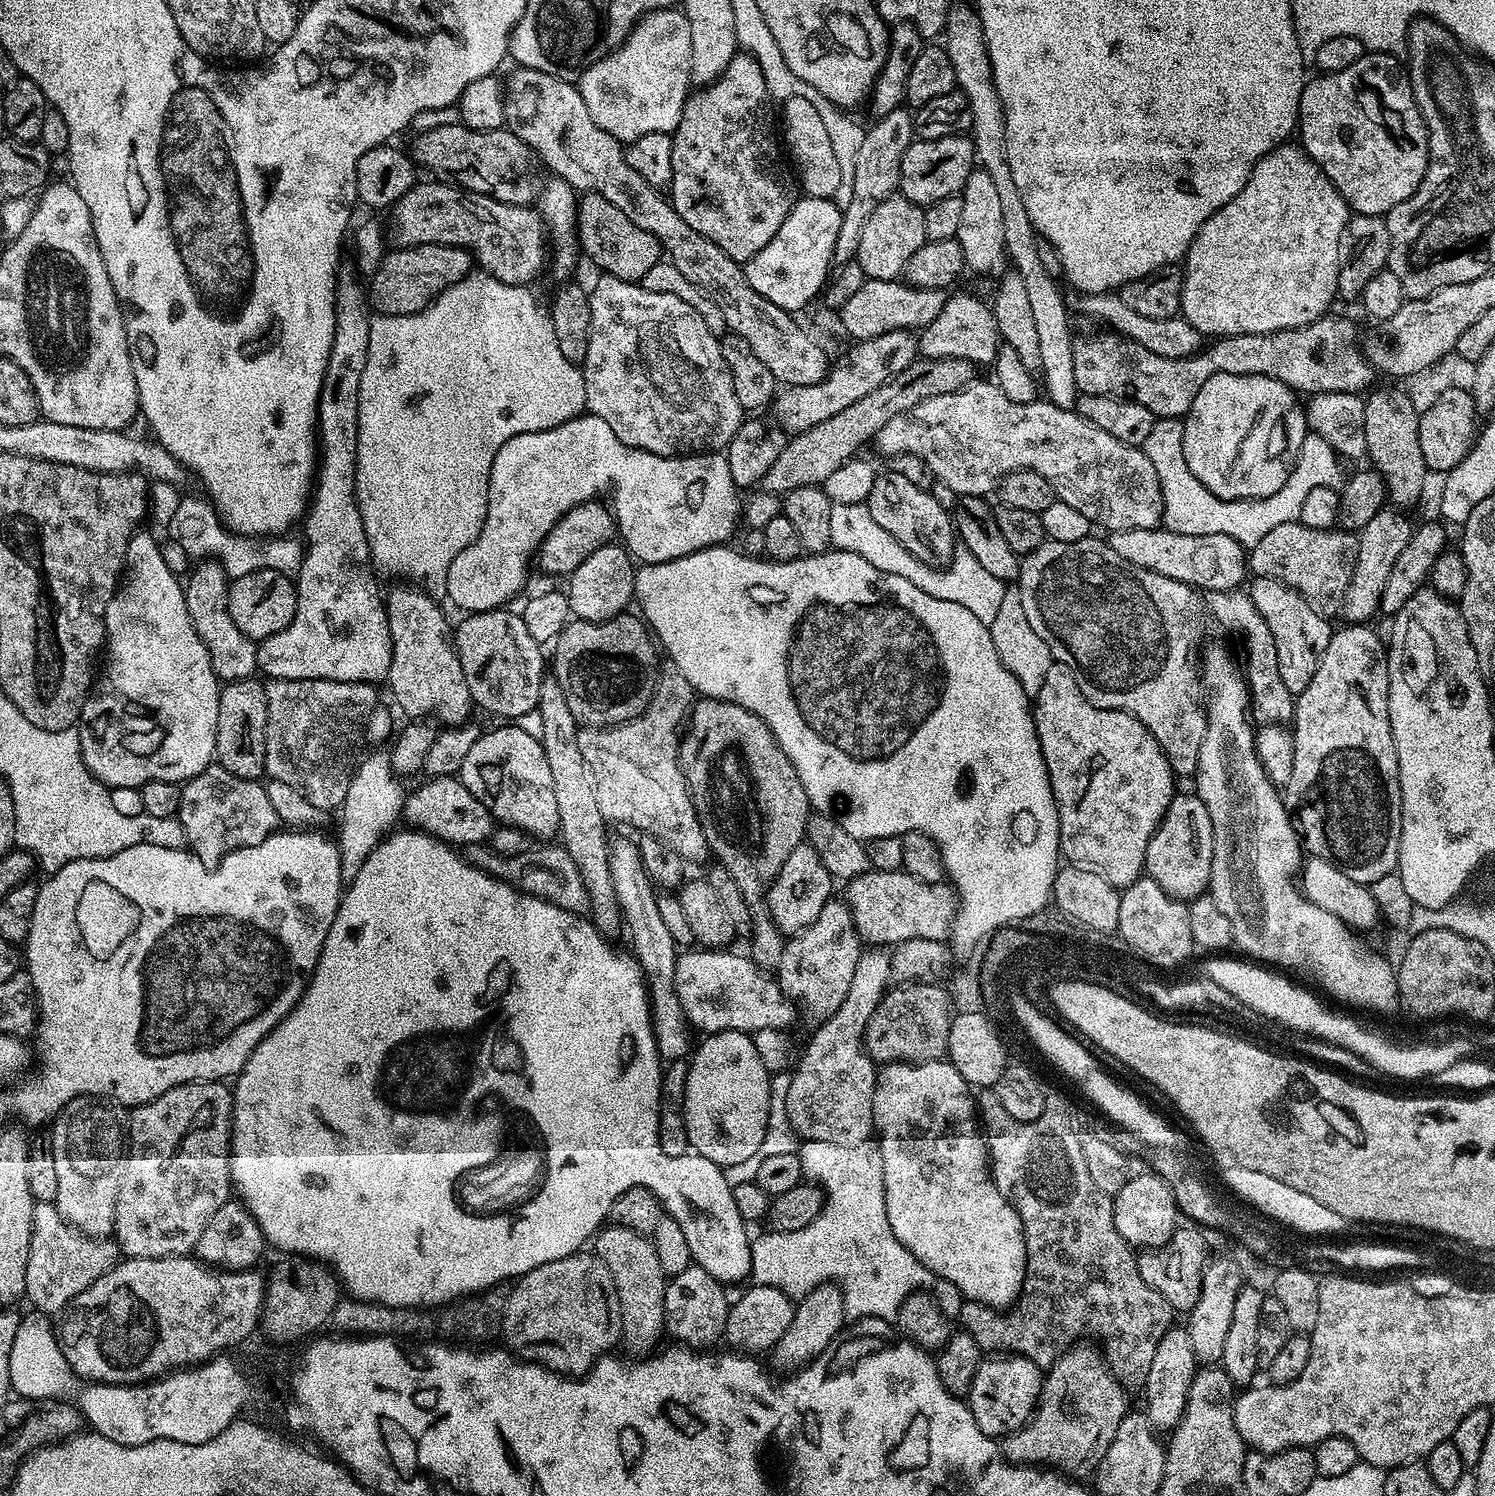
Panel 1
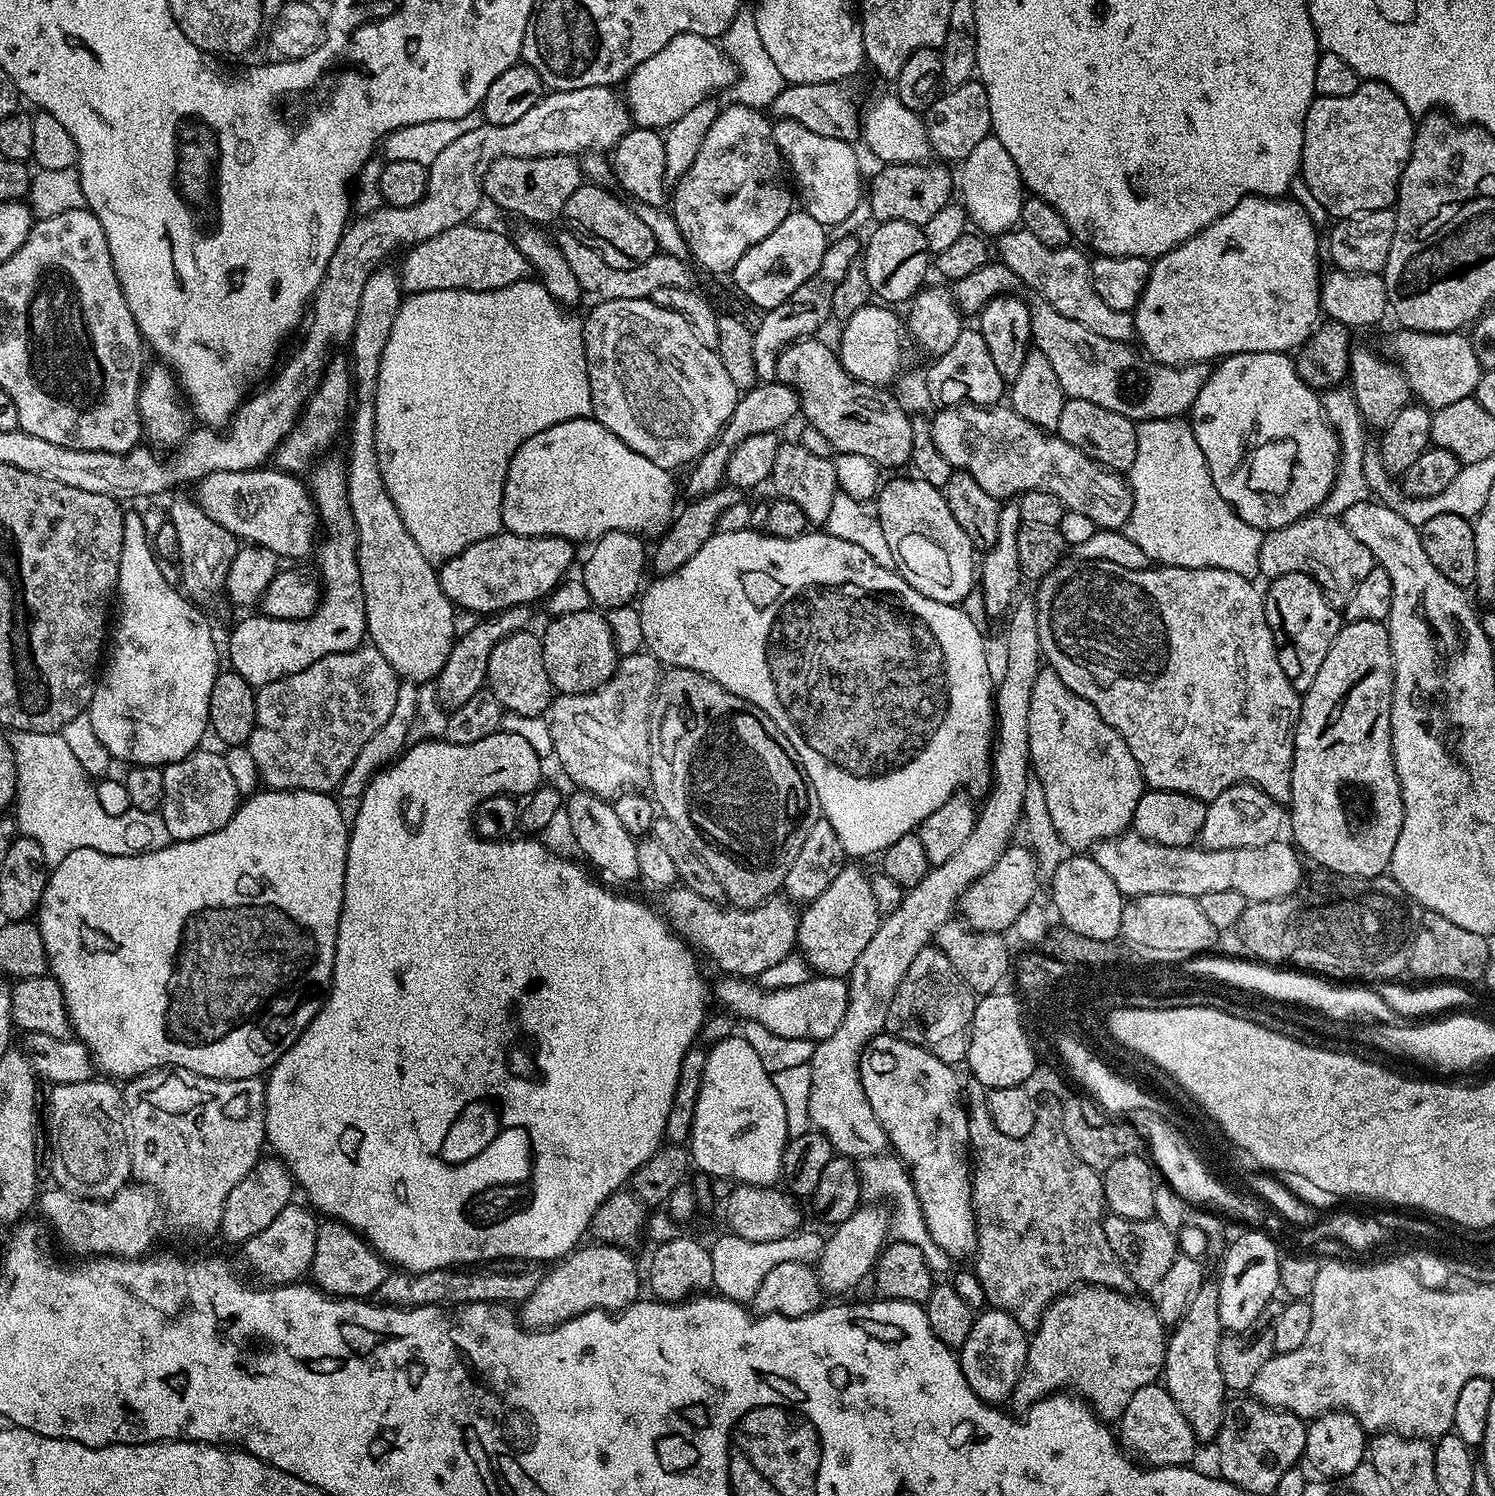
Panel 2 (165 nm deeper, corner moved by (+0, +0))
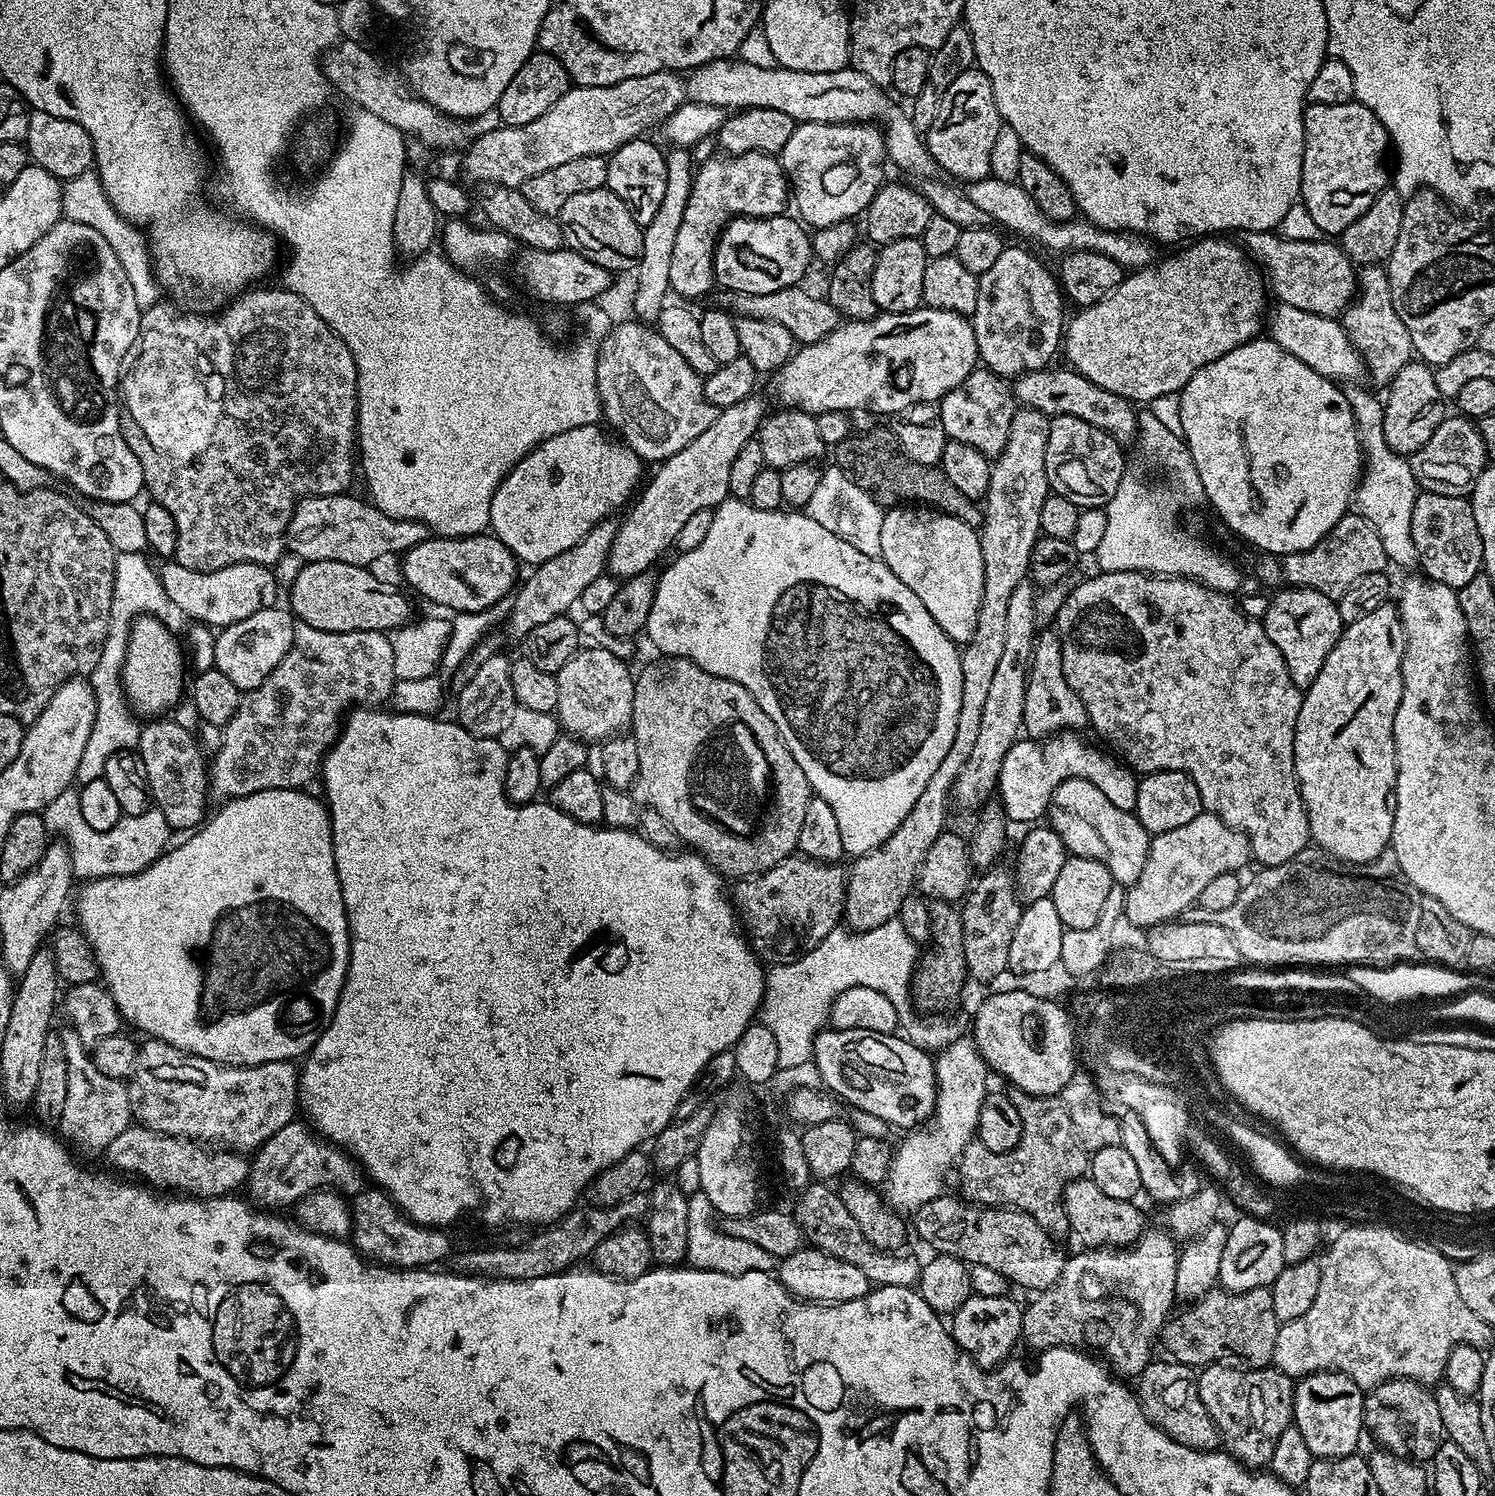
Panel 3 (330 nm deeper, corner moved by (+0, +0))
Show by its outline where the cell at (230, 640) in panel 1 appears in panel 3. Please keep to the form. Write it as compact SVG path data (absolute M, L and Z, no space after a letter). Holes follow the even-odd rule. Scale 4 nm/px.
M256 286L251 290L245 290L235 298L229 299L226 306L219 309L217 316L199 316L196 312L183 312L175 303L164 304L165 302L157 302L147 305L140 314L140 336L136 339L136 347L131 353L130 359L127 361L126 367L123 369L118 385L118 400L122 405L123 415L126 417L126 432L128 435L128 445L130 450L134 450L134 454L140 459L140 465L144 471L144 486L149 496L155 503L166 506L166 510L170 510L170 515L174 518L174 522L178 526L178 546L174 560L182 566L196 569L216 569L240 561L259 561L259 562L275 562L278 557L283 556L286 551L286 533L288 523L292 517L292 512L296 509L300 501L305 500L307 496L339 496L347 493L348 488L352 484L352 468L354 472L354 445L357 443L356 435L356 363L350 354L350 350L346 346L346 342L342 342L342 338L338 338L338 334L334 334L334 330L330 330L330 326L326 326L326 322L322 322L322 318L318 318L318 314L314 310L314 306L310 306L310 302L306 302L298 294L294 294L289 288L277 286L277 288L260 288L264 286Z

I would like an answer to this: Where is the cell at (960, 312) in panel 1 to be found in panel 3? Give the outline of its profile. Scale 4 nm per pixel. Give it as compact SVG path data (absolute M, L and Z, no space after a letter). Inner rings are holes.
M978 366L954 390L938 402L942 426L949 440L972 446L987 458L1002 454L1006 438L1010 438L1010 424L1018 407L1014 388L1005 377L994 374L989 368Z

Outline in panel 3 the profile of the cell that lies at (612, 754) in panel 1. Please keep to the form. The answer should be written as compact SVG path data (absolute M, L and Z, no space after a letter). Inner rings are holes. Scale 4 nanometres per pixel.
M581 647L555 672L558 686L555 715L565 733L585 742L603 742L631 725L636 682L633 669L628 669L623 659L606 648L591 647Z

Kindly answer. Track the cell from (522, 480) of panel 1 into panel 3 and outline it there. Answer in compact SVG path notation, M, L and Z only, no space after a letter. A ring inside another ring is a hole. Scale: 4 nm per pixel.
M591 424L565 428L562 434L546 438L535 450L525 454L498 485L490 502L491 535L497 536L513 552L517 561L524 563L525 560L529 566L542 564L554 558L554 554L570 550L574 542L586 538L586 534L594 530L598 521L609 519L616 514L612 512L620 507L623 509L637 491L636 479L640 476L640 467L642 461L636 451L603 427Z

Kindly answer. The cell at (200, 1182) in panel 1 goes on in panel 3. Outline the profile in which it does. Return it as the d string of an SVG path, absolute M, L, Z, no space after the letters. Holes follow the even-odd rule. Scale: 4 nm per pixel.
M151 1038L145 1039L139 1045L136 1061L134 1062L134 1070L132 1075L128 1077L126 1083L128 1085L128 1097L130 1098L130 1110L132 1111L132 1119L141 1128L149 1128L155 1132L160 1132L163 1136L182 1136L191 1138L197 1142L211 1142L216 1146L223 1146L228 1150L235 1150L241 1154L251 1153L253 1150L261 1148L266 1142L266 1138L273 1136L278 1130L282 1130L282 1126L293 1123L295 1112L298 1112L298 1097L300 1094L300 1074L297 1065L291 1060L279 1060L278 1062L266 1062L258 1066L250 1066L249 1068L236 1068L232 1064L215 1064L206 1058L198 1058L192 1056L189 1052L178 1050L174 1046L170 1046L161 1040Z

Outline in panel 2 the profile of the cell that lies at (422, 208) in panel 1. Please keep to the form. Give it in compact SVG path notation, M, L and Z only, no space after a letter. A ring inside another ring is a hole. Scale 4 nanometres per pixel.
M561 230L555 233L556 244L566 254L566 262L570 262L570 270L574 270L574 278L578 278L578 286L585 293L593 292L600 300L646 300L659 290L661 286L682 286L683 288L693 287L692 272L684 265L685 261L678 256L671 256L662 251L657 251L655 256L646 258L633 268L619 268L610 266L598 250L586 246L574 233Z

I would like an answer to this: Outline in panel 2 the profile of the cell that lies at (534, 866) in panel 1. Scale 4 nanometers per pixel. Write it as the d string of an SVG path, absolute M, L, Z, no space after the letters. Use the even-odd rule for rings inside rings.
M672 886L665 892L658 908L668 927L697 953L705 952L728 976L759 978L770 966L793 955L800 917L797 905L783 895L774 895L753 908L737 908L702 898L683 886Z

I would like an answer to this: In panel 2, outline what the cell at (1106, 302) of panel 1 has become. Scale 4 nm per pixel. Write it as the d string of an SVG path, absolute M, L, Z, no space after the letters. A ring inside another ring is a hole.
M1017 226L1010 232L999 233L997 244L994 248L1000 251L999 263L1004 264L1020 280L1021 285L1029 293L1046 298L1058 314L1066 314L1073 322L1086 326L1094 334L1100 335L1107 340L1119 340L1128 342L1136 335L1136 321L1132 312L1122 310L1110 310L1102 298L1098 298L1097 292L1092 285L1090 270L1092 265L1089 257L1084 257L1076 246L1067 248L1051 248L1045 246L1034 234L1030 234L1022 226Z

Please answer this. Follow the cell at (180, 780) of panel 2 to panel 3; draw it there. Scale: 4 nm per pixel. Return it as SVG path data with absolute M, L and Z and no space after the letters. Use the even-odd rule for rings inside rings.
M156 718L141 727L135 751L140 753L142 762L146 762L151 803L166 818L169 829L192 830L203 824L209 811L204 792L206 796L210 788L210 772L197 737L178 726L172 718Z

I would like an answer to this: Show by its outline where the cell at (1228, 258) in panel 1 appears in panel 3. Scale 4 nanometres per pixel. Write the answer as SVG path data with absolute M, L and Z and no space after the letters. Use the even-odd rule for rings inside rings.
M1220 234L1197 238L1187 246L1181 247L1179 249L1181 252L1177 256L1168 256L1165 260L1157 259L1147 268L1135 269L1131 274L1125 275L1124 281L1106 298L1102 298L1096 304L1091 304L1089 308L1080 308L1077 316L1067 321L1066 331L1062 337L1062 352L1063 355L1068 355L1067 363L1075 371L1082 373L1090 382L1094 382L1094 386L1102 386L1102 390L1110 390L1133 402L1139 402L1139 400L1151 402L1175 397L1184 389L1186 382L1190 382L1190 378L1194 378L1194 374L1202 370L1202 366L1222 358L1222 354L1230 354L1230 350L1234 350L1240 344L1245 344L1248 340L1257 339L1261 335L1260 315L1264 312L1266 280L1261 269L1254 263L1253 257L1236 240L1235 242L1232 240L1235 239L1225 238Z

